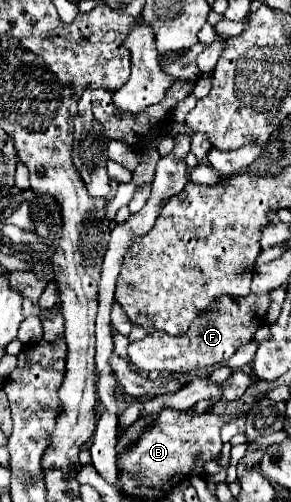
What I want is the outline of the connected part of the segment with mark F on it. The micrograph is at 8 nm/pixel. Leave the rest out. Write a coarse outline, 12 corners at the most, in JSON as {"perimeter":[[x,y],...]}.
{"perimeter":[[268,294],[220,296],[182,336],[128,346],[138,372],[228,360],[266,324]]}

